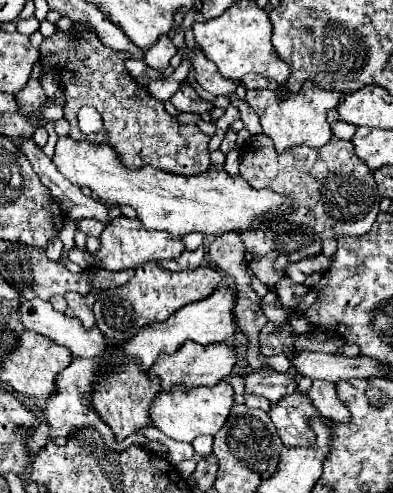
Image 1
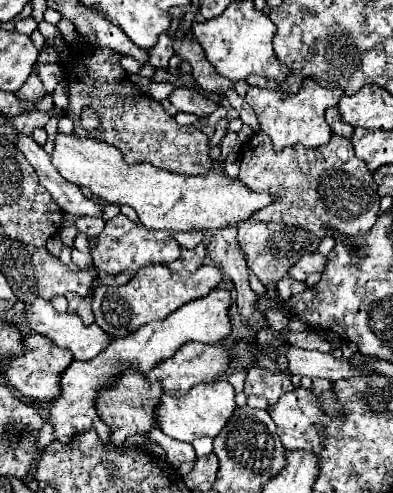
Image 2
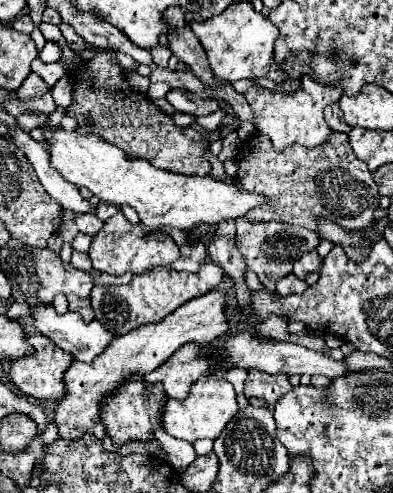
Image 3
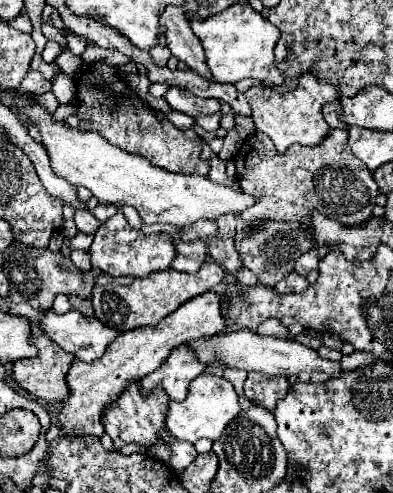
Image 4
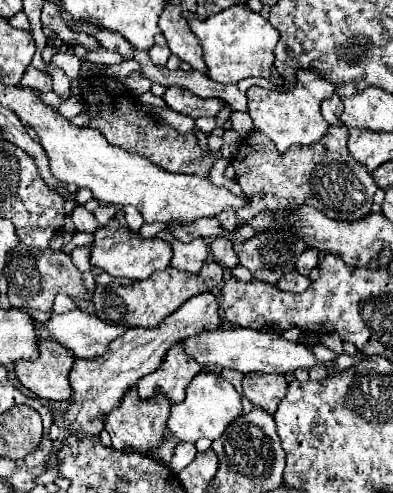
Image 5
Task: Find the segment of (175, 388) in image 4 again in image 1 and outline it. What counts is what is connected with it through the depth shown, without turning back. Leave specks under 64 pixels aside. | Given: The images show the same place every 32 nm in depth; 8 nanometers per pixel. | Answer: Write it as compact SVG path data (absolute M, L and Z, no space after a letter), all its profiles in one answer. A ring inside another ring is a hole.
M184 342L176 354L172 356L160 356L156 364L148 370L150 378L160 378L162 390L170 392L174 386L184 386L184 388L194 388L194 386L212 386L218 380L230 376L232 368L236 364L236 354L234 348L228 346L226 342L214 342L214 344L196 344L196 342Z

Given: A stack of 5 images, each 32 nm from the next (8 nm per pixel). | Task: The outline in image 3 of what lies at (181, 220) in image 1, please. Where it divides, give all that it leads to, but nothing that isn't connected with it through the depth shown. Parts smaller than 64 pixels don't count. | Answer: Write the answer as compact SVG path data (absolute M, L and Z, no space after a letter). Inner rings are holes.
M42 124L40 128L44 132L44 142L50 146L52 168L62 178L66 178L70 184L74 184L78 188L80 186L88 188L104 204L114 204L114 206L130 204L132 208L136 208L142 224L150 226L150 228L154 228L154 226L174 226L174 228L180 228L180 230L190 230L194 224L200 224L200 222L218 224L220 220L226 220L226 218L240 218L250 208L260 206L264 202L262 196L246 192L240 186L228 186L226 182L218 182L212 176L174 174L174 172L154 168L152 164L148 164L148 160L128 158L126 152L122 152L120 148L116 148L112 144L106 144L106 140L100 140L100 136L96 136L96 134L86 134L84 136L80 132L64 132L60 126L50 128L48 124Z

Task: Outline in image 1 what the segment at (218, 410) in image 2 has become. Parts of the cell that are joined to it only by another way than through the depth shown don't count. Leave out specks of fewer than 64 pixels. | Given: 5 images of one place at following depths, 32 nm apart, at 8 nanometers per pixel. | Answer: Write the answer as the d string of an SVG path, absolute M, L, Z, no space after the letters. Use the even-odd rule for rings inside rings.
M220 380L214 386L196 386L186 392L182 388L174 388L172 392L160 392L156 398L156 404L152 404L150 414L156 428L160 428L166 436L180 440L180 442L192 442L196 436L208 434L216 436L216 432L224 426L228 414L234 406L234 390L226 380Z

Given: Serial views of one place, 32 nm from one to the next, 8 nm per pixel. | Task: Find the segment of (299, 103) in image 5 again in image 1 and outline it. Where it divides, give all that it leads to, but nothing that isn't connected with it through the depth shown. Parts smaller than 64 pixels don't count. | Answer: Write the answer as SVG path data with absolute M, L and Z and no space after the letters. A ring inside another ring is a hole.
M304 82L298 94L287 96L282 90L257 89L246 92L246 102L254 108L260 118L262 132L272 138L276 152L284 152L286 148L304 144L310 148L320 148L330 142L332 130L326 122L326 112L336 108L338 102L344 98L342 92L336 90L322 90L314 82Z

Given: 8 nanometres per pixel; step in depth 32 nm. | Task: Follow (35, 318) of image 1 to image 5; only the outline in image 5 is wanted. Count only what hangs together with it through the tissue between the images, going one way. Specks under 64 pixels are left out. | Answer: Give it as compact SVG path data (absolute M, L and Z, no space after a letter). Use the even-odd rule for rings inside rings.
M72 310L66 314L52 314L46 328L54 340L66 346L78 358L94 358L104 354L108 344L122 336L128 324L106 324L98 316L84 310Z

